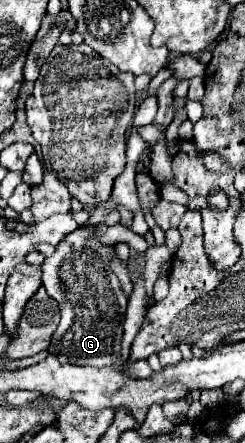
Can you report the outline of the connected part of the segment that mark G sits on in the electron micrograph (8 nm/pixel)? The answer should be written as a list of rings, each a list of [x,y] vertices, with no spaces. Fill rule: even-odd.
[[[80,226],[64,242],[56,246],[56,252],[42,264],[42,284],[48,294],[58,302],[62,320],[52,336],[50,354],[64,364],[76,366],[112,366],[112,350],[118,350],[118,342],[124,336],[124,314],[128,296],[122,292],[116,274],[110,270],[110,250],[92,238],[96,232],[106,232],[106,226],[90,228]]]

